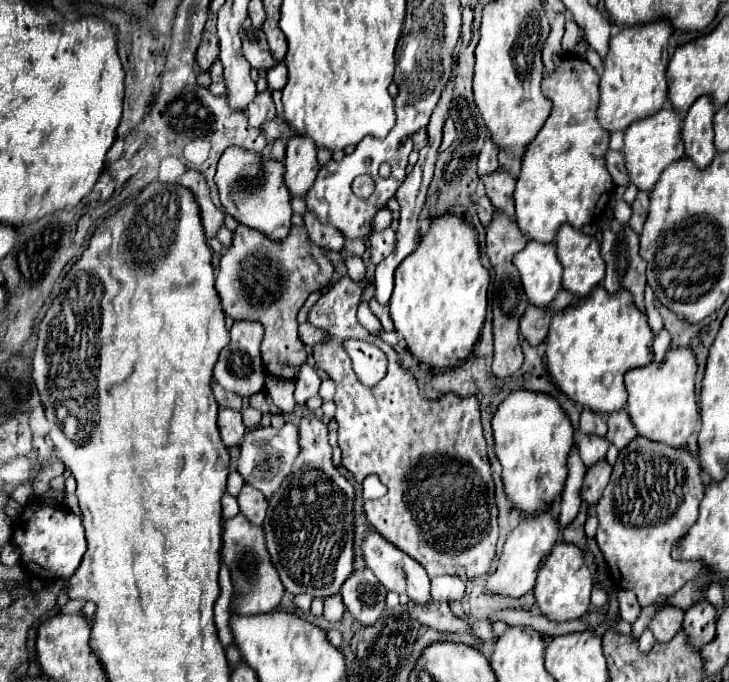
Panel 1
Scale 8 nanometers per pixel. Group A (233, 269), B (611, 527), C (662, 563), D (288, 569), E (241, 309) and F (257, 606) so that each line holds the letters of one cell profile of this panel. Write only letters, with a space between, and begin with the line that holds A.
A E
B C
D
F

